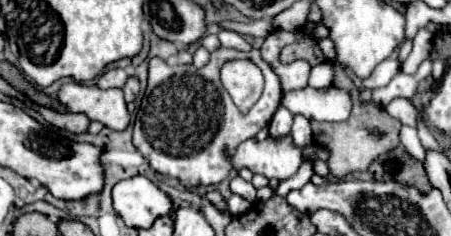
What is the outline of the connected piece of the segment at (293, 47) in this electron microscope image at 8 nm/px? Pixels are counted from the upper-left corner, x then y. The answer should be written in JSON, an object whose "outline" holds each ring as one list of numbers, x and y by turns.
{"outline":[[307,19,307,23,303,25,301,31,297,31,297,41,287,45,283,51,281,51,281,61,283,63,291,63,295,59,305,59,311,67,315,65,321,65,321,63,327,63,325,55,321,55,321,49,317,47,317,39,313,35,313,21]]}

